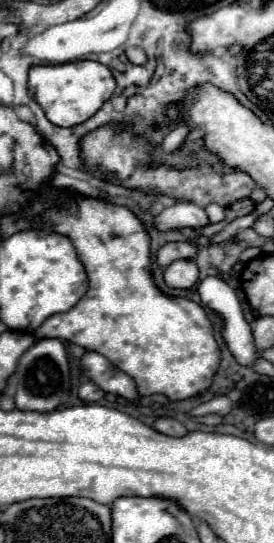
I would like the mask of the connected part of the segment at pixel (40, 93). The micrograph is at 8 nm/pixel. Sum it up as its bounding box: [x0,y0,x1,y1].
[28,61,114,127]

